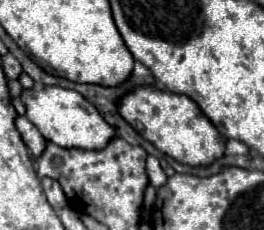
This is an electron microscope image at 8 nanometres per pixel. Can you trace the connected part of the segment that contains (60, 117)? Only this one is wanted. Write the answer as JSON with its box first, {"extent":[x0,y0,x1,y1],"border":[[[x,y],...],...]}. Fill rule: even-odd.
{"extent":[20,85,114,149],"border":[[[58,85],[24,89],[20,95],[26,105],[26,117],[42,133],[46,141],[52,141],[60,147],[80,147],[80,149],[102,149],[114,137],[114,129],[100,117],[96,107],[88,103],[78,91],[64,89]]]}

